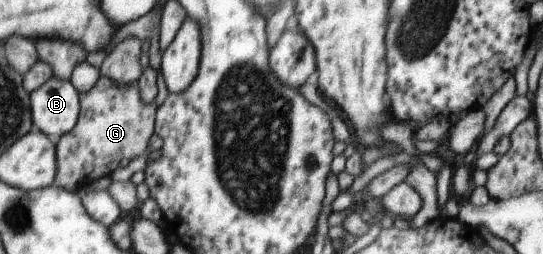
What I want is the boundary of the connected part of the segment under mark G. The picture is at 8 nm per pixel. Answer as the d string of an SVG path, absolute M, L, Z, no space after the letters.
M101 76L97 84L81 95L81 117L77 122L76 128L73 128L69 134L60 137L55 141L57 145L57 176L56 182L70 191L82 190L87 185L104 177L105 174L111 174L119 166L119 162L131 160L141 156L147 150L147 142L153 134L153 122L156 122L155 110L157 106L155 101L151 104L141 102L140 91L137 84L131 86L117 86L117 82Z

